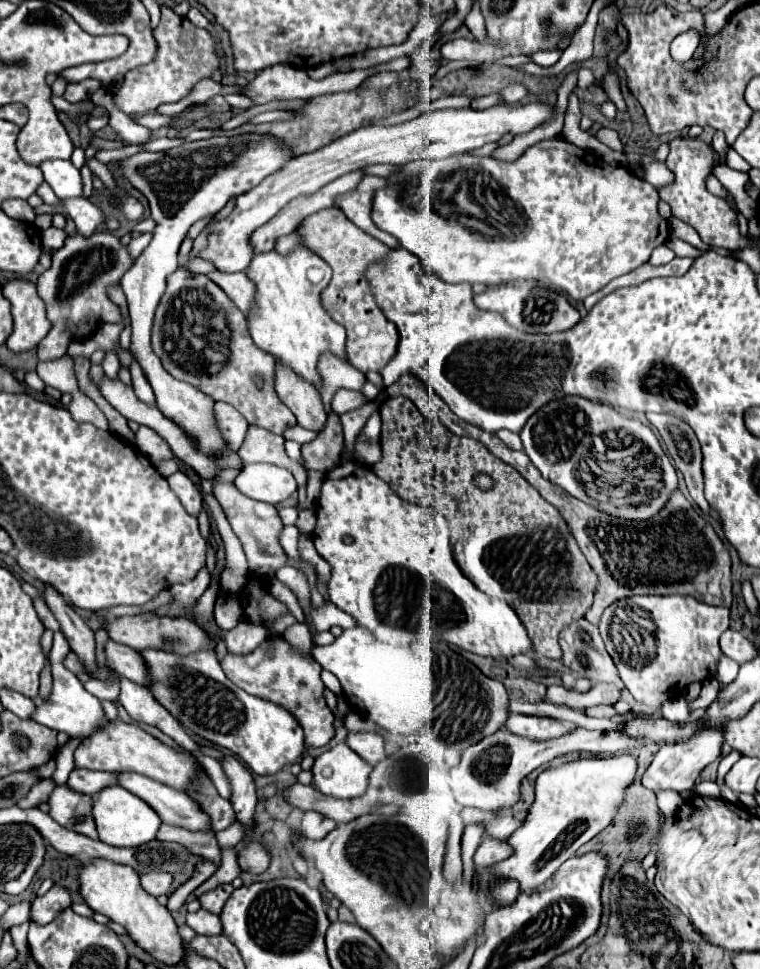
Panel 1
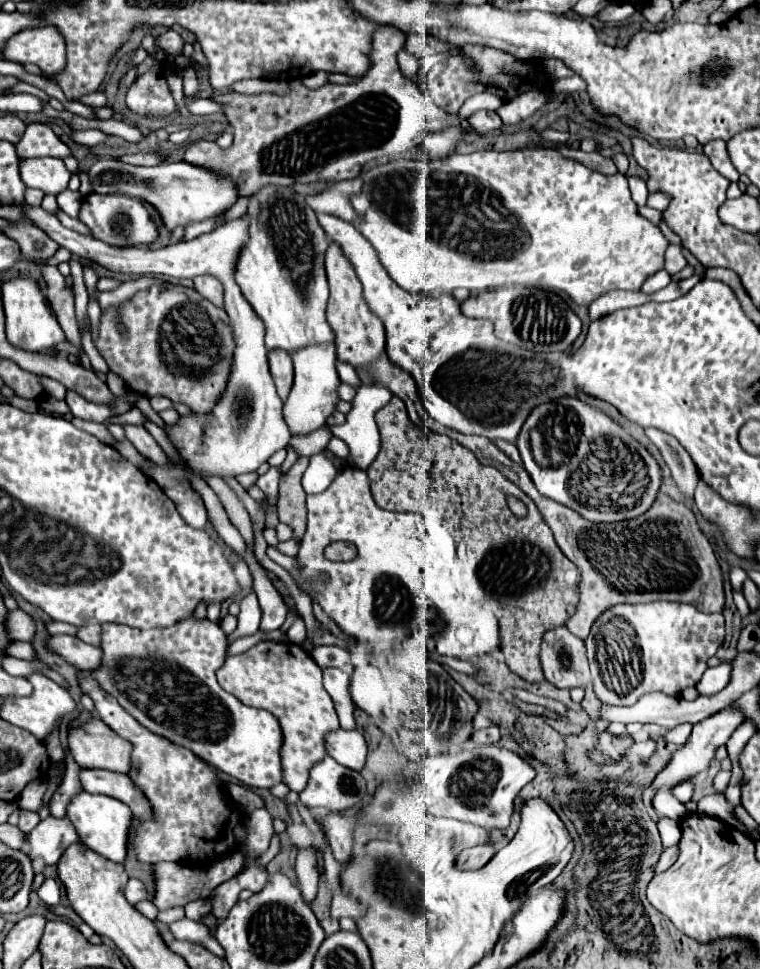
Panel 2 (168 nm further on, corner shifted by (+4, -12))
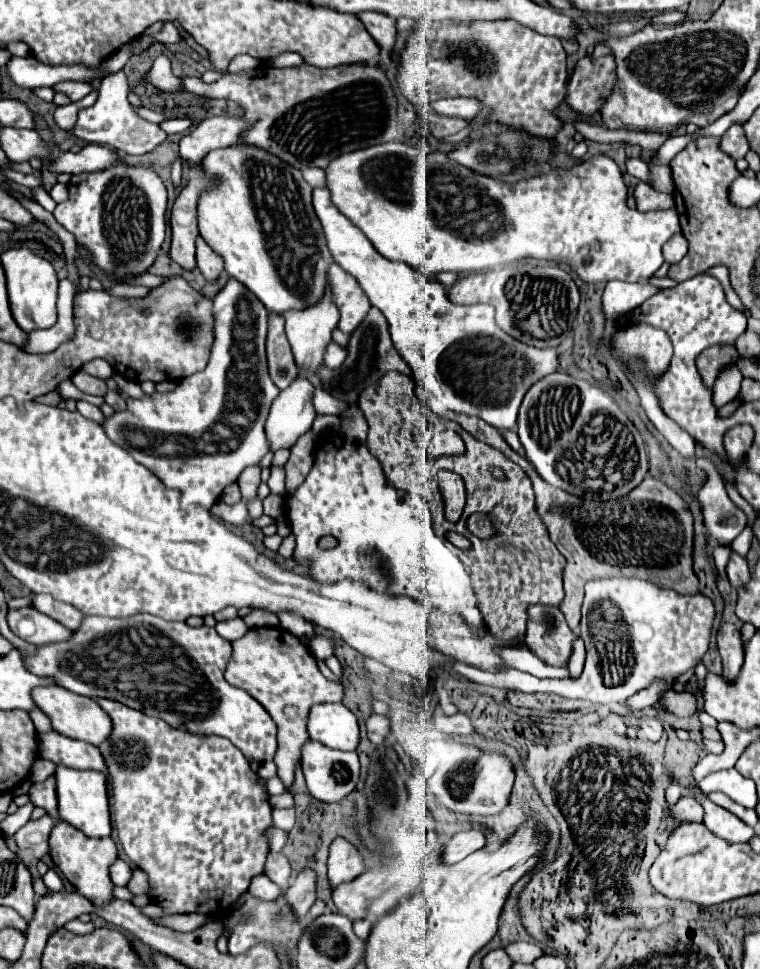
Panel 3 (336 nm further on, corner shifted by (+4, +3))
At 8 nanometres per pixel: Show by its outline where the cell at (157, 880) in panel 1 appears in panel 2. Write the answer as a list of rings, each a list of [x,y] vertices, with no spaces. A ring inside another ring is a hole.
[[[129,879],[127,887],[125,887],[125,897],[129,903],[139,903],[139,901],[145,901],[149,899],[149,893],[145,889],[145,885],[139,881],[139,879]]]

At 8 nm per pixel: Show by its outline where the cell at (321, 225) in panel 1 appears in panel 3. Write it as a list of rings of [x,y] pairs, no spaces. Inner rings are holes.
[[[331,264],[329,268],[329,280],[333,286],[333,298],[339,308],[339,328],[347,334],[351,334],[361,320],[367,316],[371,302],[367,300],[365,292],[359,288],[357,280],[353,276],[345,274],[337,264]]]

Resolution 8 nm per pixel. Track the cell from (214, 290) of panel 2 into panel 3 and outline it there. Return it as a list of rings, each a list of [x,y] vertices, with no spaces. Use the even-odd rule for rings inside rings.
[[[201,236],[197,238],[197,268],[209,282],[215,282],[223,272],[221,256],[217,256],[217,252],[213,252],[213,248],[209,248]]]

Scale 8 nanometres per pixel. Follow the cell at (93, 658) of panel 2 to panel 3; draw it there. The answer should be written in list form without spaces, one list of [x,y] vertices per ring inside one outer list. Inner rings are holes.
[[[29,606],[19,608],[19,610],[9,610],[7,624],[15,636],[19,636],[21,640],[35,644],[35,646],[67,640],[73,634],[65,626],[57,624],[53,618],[37,612],[35,608],[29,608]]]

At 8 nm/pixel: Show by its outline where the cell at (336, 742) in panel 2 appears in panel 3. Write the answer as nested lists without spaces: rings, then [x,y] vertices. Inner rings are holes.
[[[317,704],[309,710],[307,732],[311,740],[317,740],[335,750],[355,750],[359,744],[359,726],[355,714],[339,704]]]

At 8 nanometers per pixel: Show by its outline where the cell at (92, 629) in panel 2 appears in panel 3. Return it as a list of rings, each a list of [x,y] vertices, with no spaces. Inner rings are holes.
[[[35,594],[31,598],[31,606],[47,616],[51,616],[53,620],[57,620],[59,624],[63,624],[65,628],[69,630],[75,630],[79,628],[81,624],[81,618],[83,618],[83,612],[65,604],[65,602],[57,602],[53,600],[51,596],[45,596],[45,594]]]

